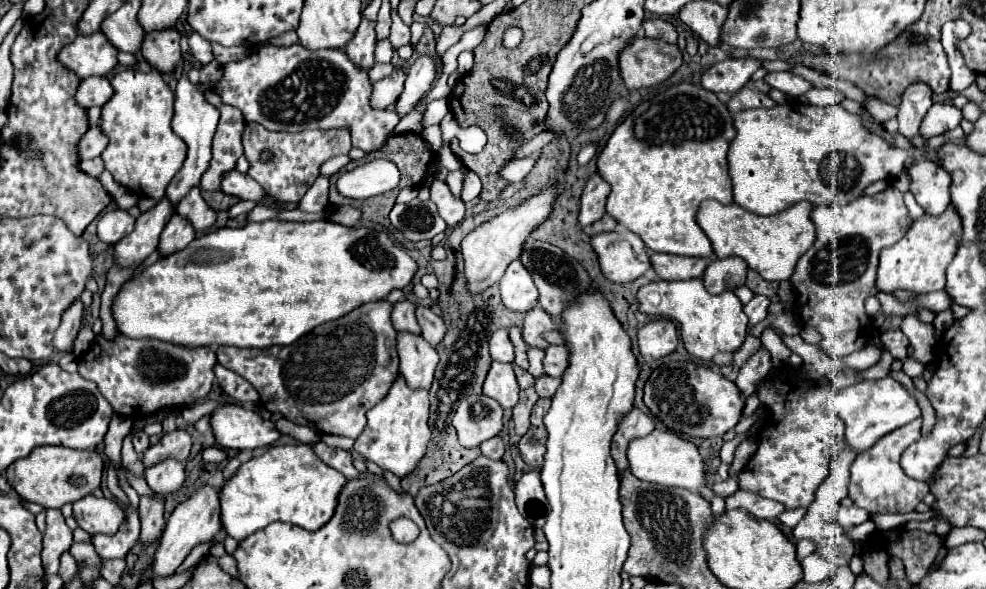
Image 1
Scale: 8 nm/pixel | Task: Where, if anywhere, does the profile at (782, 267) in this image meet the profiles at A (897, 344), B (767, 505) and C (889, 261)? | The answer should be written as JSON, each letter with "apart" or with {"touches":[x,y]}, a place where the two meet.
{"A":"apart","B":"apart","C":"apart"}

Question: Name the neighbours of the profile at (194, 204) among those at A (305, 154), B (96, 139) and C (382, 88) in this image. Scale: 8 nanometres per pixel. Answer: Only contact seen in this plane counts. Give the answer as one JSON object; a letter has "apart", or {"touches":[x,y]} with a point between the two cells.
{"A":"apart","B":"apart","C":"apart"}

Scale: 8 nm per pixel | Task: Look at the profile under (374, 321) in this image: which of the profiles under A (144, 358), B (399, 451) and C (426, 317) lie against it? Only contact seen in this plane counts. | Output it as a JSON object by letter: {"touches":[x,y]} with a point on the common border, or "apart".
{"A":{"touches":[216,355]},"B":{"touches":[375,405]},"C":"apart"}

